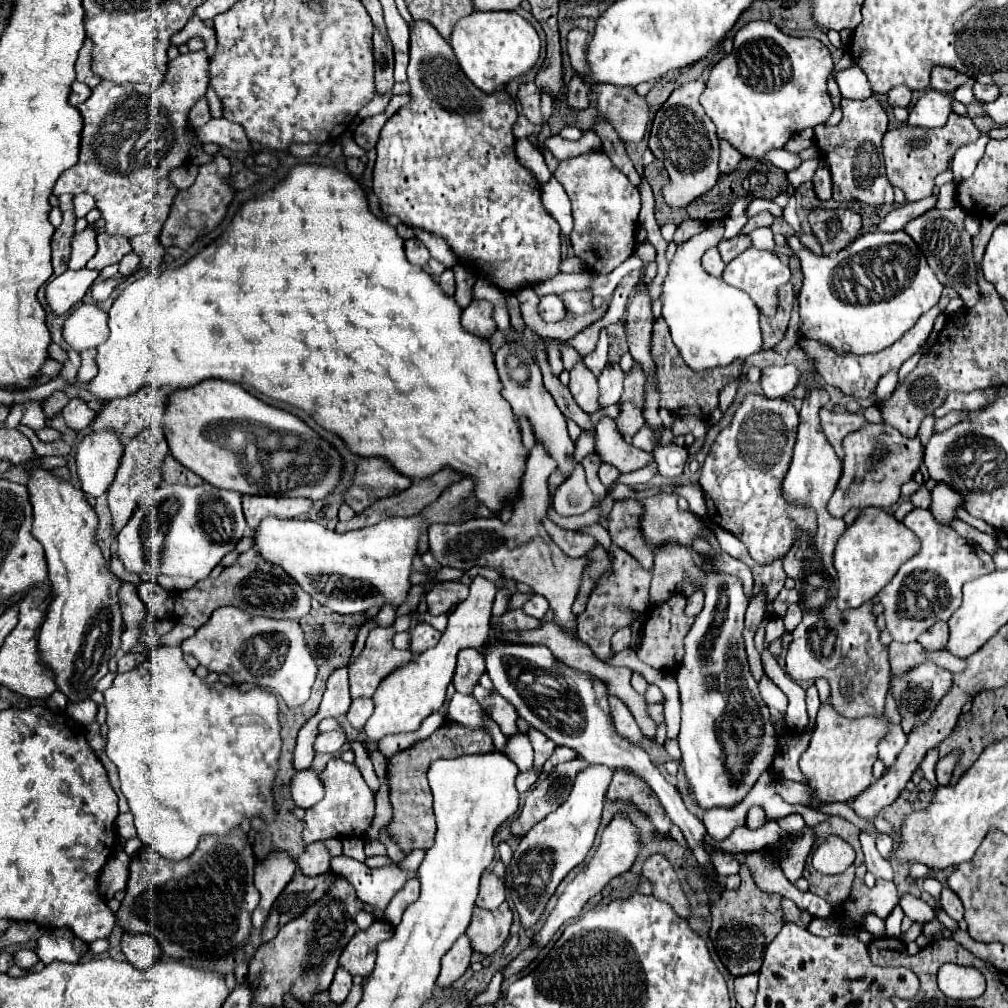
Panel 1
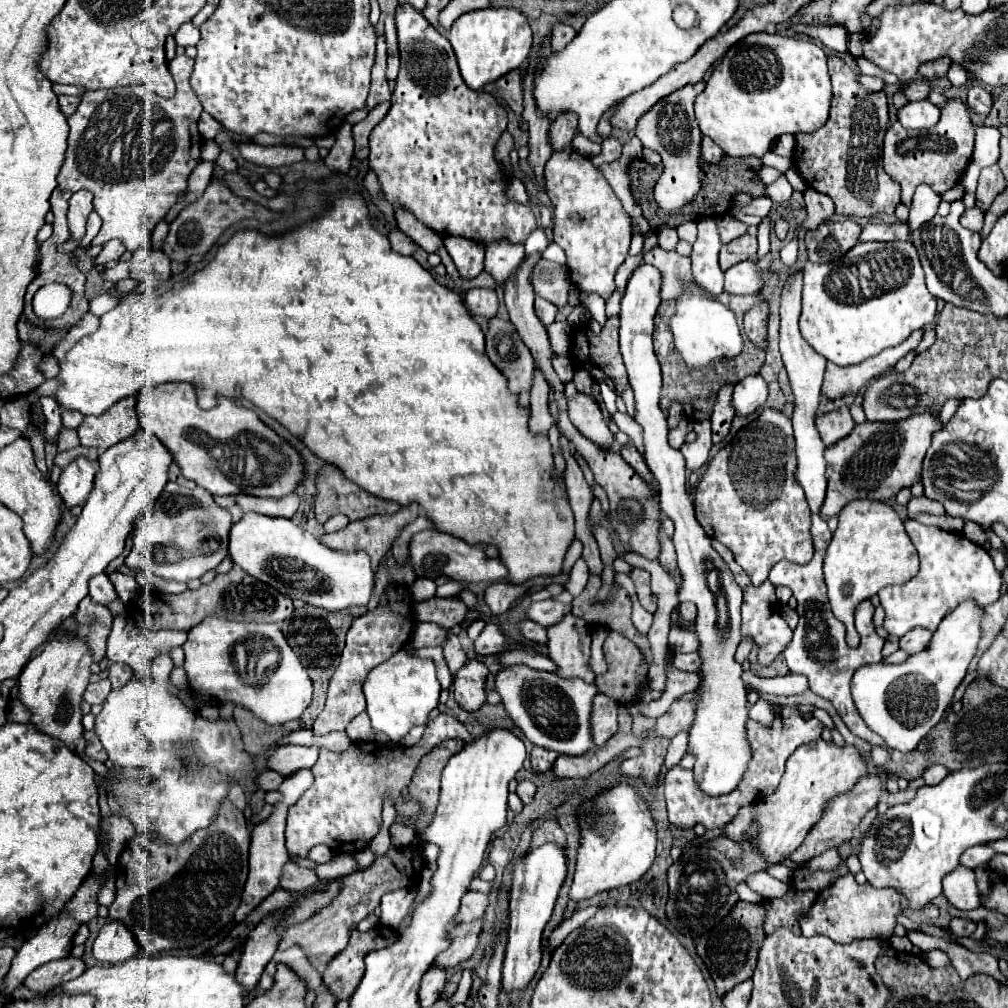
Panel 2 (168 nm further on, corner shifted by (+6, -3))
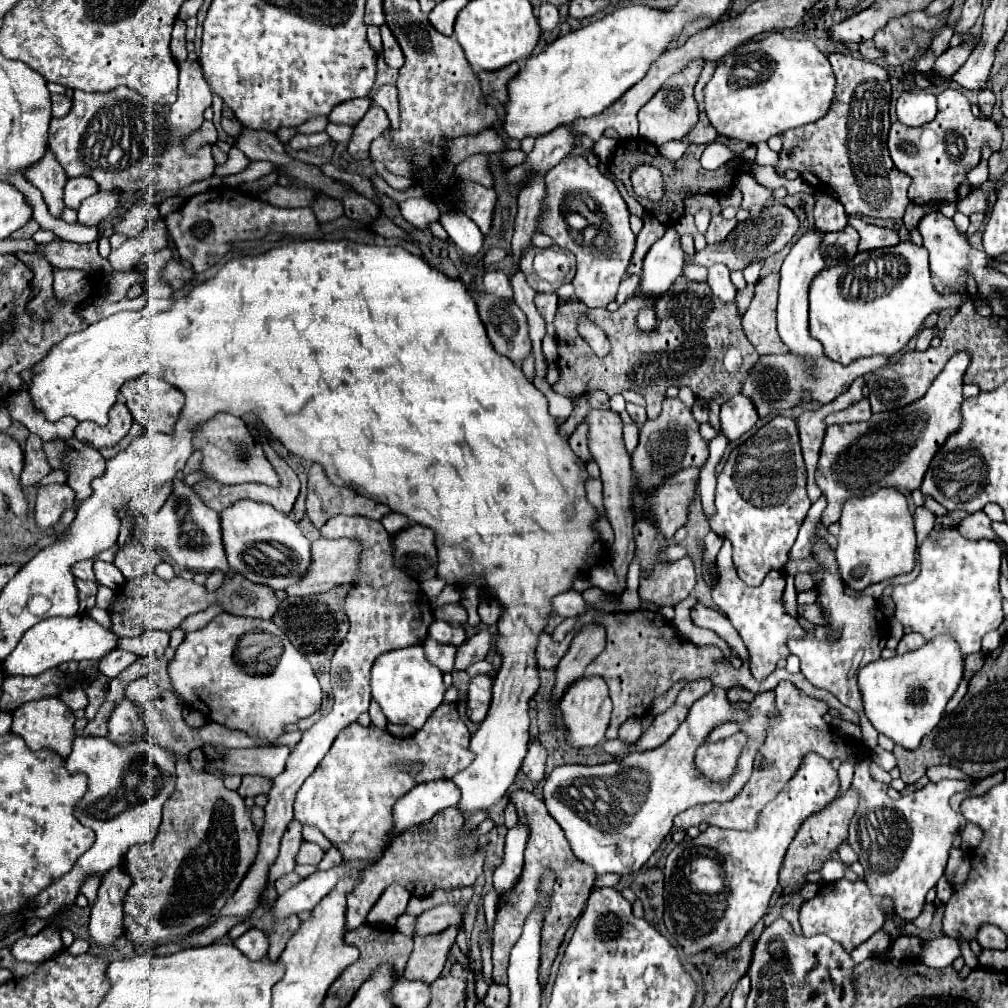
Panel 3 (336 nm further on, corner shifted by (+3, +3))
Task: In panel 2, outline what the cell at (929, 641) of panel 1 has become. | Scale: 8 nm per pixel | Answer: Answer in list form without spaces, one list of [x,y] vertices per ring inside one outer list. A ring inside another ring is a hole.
[[[914,628],[914,630],[910,630],[908,634],[904,634],[900,638],[900,648],[906,650],[906,652],[910,652],[910,654],[916,654],[920,650],[926,650],[930,638],[932,638],[930,630],[926,630],[926,628]]]

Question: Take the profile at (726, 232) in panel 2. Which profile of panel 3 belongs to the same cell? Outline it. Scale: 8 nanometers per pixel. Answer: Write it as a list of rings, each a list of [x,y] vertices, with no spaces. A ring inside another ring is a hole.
[[[713,216],[709,230],[705,232],[707,244],[717,244],[727,238],[727,234],[737,226],[737,220],[725,220],[723,216]]]

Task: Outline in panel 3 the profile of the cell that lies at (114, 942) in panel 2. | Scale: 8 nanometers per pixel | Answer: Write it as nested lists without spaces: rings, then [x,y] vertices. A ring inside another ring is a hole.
[[[121,866],[107,872],[97,890],[97,900],[91,906],[89,934],[101,946],[111,946],[123,934],[123,898],[131,886],[131,878]]]

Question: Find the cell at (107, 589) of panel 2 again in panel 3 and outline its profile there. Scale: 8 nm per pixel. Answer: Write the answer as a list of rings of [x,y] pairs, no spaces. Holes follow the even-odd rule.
[[[81,560],[79,564],[75,564],[73,572],[75,572],[75,578],[79,578],[79,580],[95,580],[93,560]]]

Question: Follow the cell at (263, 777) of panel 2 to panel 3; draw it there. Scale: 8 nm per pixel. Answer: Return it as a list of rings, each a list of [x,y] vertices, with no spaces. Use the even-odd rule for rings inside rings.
[[[243,776],[241,788],[237,790],[243,798],[247,796],[257,796],[257,794],[267,794],[271,788],[271,780],[263,778],[263,776]]]

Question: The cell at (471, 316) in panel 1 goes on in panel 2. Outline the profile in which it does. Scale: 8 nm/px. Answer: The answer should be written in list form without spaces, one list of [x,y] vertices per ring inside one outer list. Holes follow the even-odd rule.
[[[476,288],[476,290],[470,290],[464,296],[464,306],[466,306],[466,310],[468,310],[470,316],[482,316],[482,318],[490,320],[490,318],[496,316],[498,298],[496,298],[494,290]]]

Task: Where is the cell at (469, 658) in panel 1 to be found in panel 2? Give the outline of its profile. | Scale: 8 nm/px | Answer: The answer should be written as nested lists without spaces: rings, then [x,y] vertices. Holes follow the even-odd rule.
[[[466,660],[466,664],[454,676],[454,698],[464,710],[478,710],[484,704],[484,682],[488,668],[480,660]]]

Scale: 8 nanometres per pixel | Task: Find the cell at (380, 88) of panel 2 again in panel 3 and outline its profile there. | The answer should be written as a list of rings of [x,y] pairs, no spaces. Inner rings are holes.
[[[381,86],[377,90],[377,94],[373,96],[373,102],[377,102],[377,106],[381,106],[393,128],[399,126],[399,100],[397,100],[397,86]]]

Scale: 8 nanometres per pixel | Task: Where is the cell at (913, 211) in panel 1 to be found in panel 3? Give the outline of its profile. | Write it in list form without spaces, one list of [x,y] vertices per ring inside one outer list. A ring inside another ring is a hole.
[[[849,216],[849,224],[861,236],[859,252],[867,252],[867,250],[877,250],[877,248],[887,248],[887,246],[899,244],[899,236],[891,228],[879,228],[879,226],[867,224],[867,222],[863,222],[861,218],[855,218],[855,216]]]

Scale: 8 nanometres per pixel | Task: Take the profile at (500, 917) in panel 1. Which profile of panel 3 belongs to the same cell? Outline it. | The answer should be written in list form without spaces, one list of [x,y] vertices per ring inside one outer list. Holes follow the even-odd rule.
[[[451,926],[439,934],[417,936],[403,976],[407,980],[427,980],[427,984],[435,982],[443,970],[449,948],[455,942],[455,936],[457,926]]]

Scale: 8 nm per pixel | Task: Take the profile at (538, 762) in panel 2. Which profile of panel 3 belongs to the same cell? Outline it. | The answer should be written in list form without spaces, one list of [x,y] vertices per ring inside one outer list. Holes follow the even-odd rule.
[[[531,742],[527,756],[521,764],[521,770],[525,772],[527,778],[531,778],[533,782],[541,782],[545,778],[545,758],[547,758],[547,750],[539,744],[539,742]]]

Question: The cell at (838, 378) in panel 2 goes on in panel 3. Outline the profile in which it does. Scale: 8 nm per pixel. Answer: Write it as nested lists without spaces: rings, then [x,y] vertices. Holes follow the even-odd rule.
[[[783,354],[783,356],[761,356],[755,364],[755,368],[751,368],[747,382],[743,382],[741,394],[745,394],[753,404],[755,410],[759,414],[759,418],[765,418],[769,414],[777,414],[777,410],[787,410],[787,408],[795,408],[799,404],[803,404],[805,400],[817,400],[821,404],[833,402],[839,394],[843,394],[855,378],[865,376],[881,366],[887,364],[887,356],[871,356],[871,358],[859,358],[853,360],[851,364],[843,366],[839,362],[829,360],[827,356],[819,356],[815,358],[815,376],[807,376],[807,364],[803,364],[803,360],[799,360],[797,356],[791,354]]]

